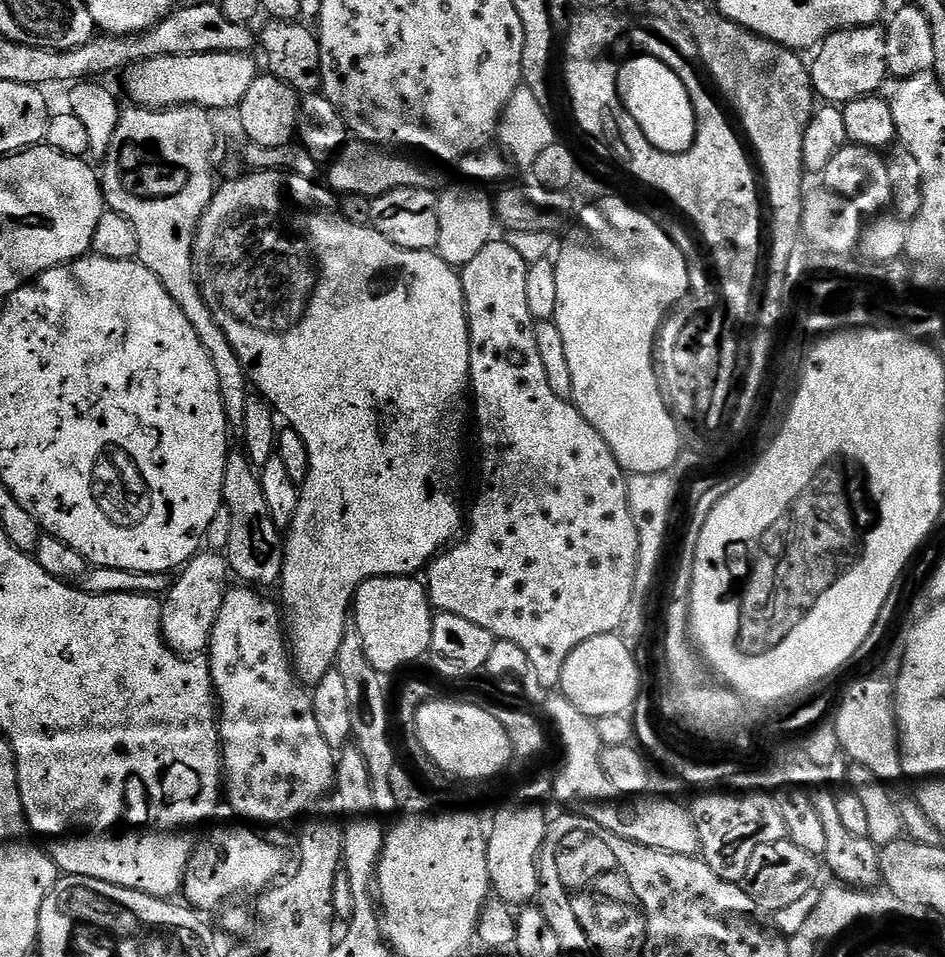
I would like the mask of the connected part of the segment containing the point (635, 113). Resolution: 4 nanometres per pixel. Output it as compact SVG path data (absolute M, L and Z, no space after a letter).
M643 54L633 55L619 65L618 90L624 108L642 126L642 134L658 150L682 154L696 140L696 105L679 75L663 61Z

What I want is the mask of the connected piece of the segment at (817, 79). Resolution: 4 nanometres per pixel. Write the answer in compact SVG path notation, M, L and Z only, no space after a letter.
M880 24L832 32L819 47L819 54L809 67L815 95L819 99L822 97L825 103L843 106L859 97L879 93L890 74L887 46L887 29Z

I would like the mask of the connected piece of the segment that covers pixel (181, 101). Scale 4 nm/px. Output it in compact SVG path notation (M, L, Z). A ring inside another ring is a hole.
M203 52L193 56L159 56L143 60L127 73L133 105L144 110L195 106L209 110L236 110L256 84L258 69L247 52Z

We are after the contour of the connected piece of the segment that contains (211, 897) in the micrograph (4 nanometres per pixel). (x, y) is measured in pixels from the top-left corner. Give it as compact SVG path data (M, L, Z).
M228 824L211 828L207 829L208 837L195 845L192 861L188 863L188 871L184 874L182 896L193 909L219 909L231 901L228 900L231 896L239 892L259 894L285 875L288 856L278 845L263 840L258 833L248 828L231 828Z

